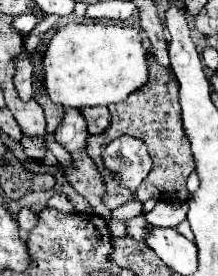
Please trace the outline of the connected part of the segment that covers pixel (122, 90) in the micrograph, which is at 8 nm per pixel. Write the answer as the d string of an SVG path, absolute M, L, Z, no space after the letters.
M60 24L42 58L46 96L66 108L108 106L120 102L148 80L148 62L140 32L124 24Z

